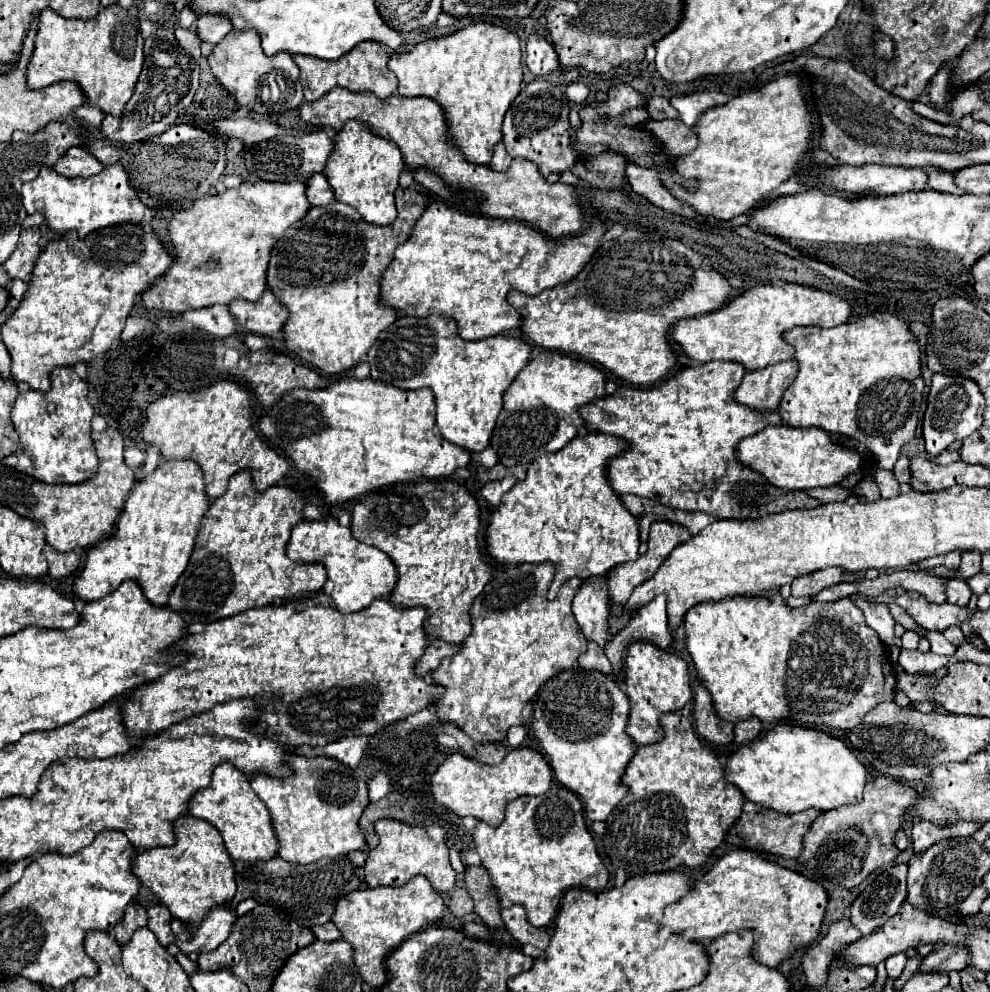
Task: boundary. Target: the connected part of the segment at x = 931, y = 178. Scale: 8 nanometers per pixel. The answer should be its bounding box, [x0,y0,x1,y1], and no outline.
[922,165,962,193]

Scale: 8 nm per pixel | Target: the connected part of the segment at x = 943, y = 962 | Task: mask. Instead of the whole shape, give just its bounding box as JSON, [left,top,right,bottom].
[920,945,970,971]

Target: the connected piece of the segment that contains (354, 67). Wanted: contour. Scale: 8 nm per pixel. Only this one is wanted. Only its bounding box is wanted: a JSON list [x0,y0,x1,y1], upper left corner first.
[292,41,398,101]

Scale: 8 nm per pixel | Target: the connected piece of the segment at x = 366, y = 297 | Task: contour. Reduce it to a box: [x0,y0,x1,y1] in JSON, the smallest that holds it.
[266,187,426,375]

